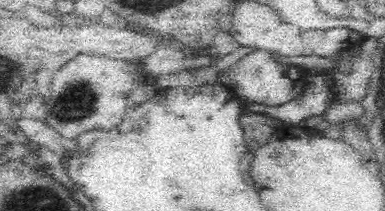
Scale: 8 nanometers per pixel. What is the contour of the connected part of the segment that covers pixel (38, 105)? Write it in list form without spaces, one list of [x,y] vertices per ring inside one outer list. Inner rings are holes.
[[[79,55],[79,57],[75,57],[75,60],[69,61],[55,71],[46,101],[31,97],[22,104],[22,118],[41,120],[69,139],[75,139],[75,137],[95,131],[95,129],[105,131],[105,129],[117,127],[125,117],[127,95],[129,95],[131,85],[135,81],[149,83],[148,78],[142,74],[140,69],[135,69],[135,71],[137,71],[137,75],[131,79],[129,75],[123,73],[123,63],[119,63],[119,61],[115,63],[105,57]],[[89,109],[91,109],[91,113],[89,113]]]

